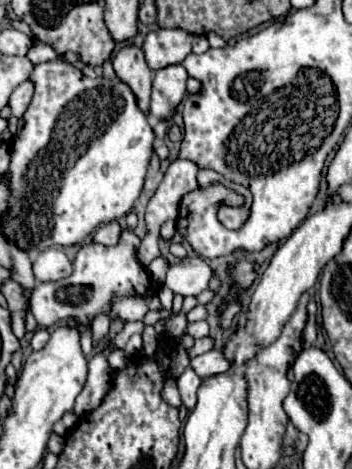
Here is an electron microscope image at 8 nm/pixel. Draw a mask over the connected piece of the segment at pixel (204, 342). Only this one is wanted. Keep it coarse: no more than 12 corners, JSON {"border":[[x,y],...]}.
{"border":[[211,338],[195,340],[187,350],[189,358],[201,356],[213,348]]}

